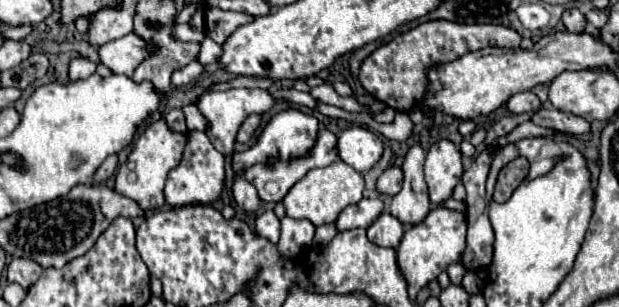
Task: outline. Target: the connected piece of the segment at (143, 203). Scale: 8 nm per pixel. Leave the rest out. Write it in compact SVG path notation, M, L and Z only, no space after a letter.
M159 119L147 125L133 143L133 151L129 153L125 165L119 165L115 175L115 191L133 199L145 213L155 211L165 204L164 186L167 173L179 165L183 157L183 149L187 143L187 133L171 131L165 119Z

